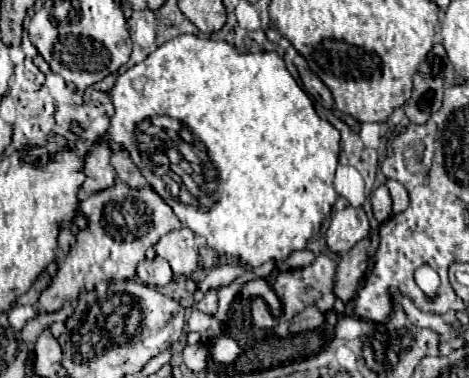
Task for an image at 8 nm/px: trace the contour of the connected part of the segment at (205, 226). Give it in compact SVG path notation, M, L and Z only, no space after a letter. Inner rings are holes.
M182 34L164 42L146 60L120 74L112 88L112 104L114 116L102 140L110 148L126 150L152 190L158 192L180 222L196 236L202 236L214 252L236 256L254 268L270 260L284 260L294 250L306 248L314 228L322 224L338 198L332 180L338 166L340 132L330 122L318 118L312 100L286 70L278 52L238 52L236 46L222 40ZM154 116L176 118L204 140L218 170L218 198L212 200L210 206L194 208L194 204L182 204L166 192L164 180L146 168L146 160L142 160L134 145L134 124Z

